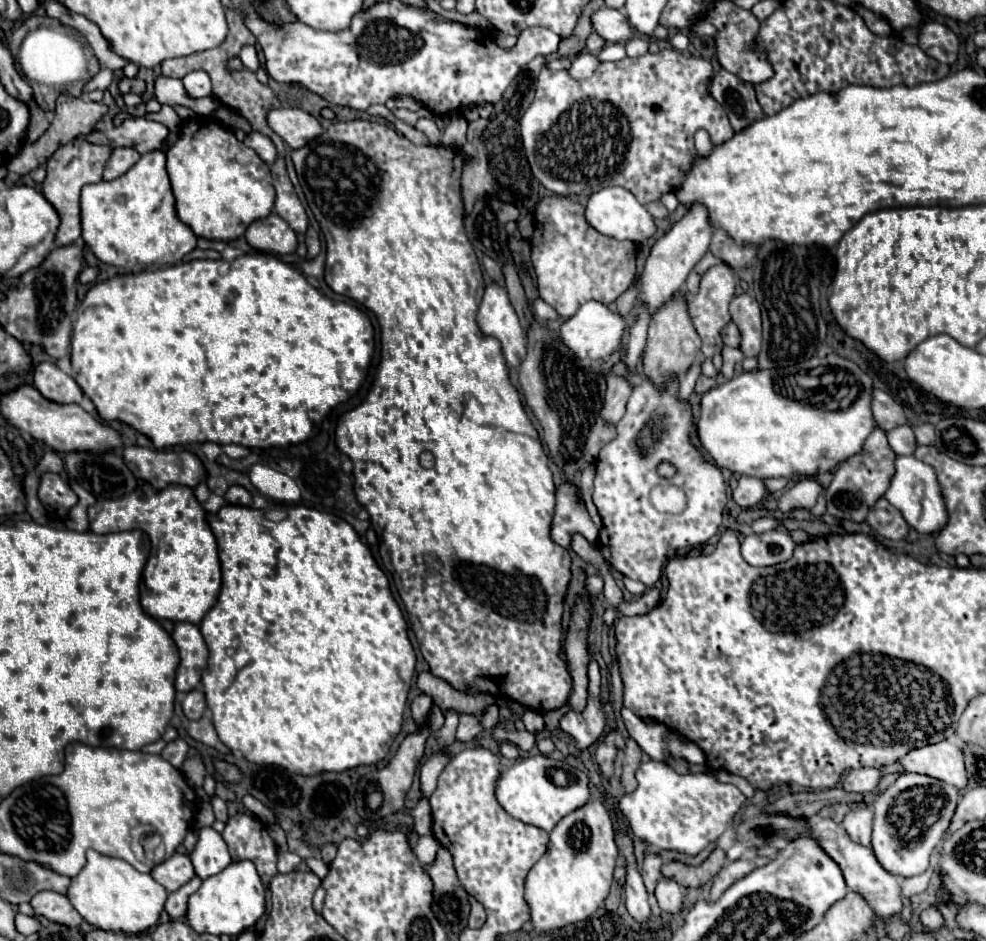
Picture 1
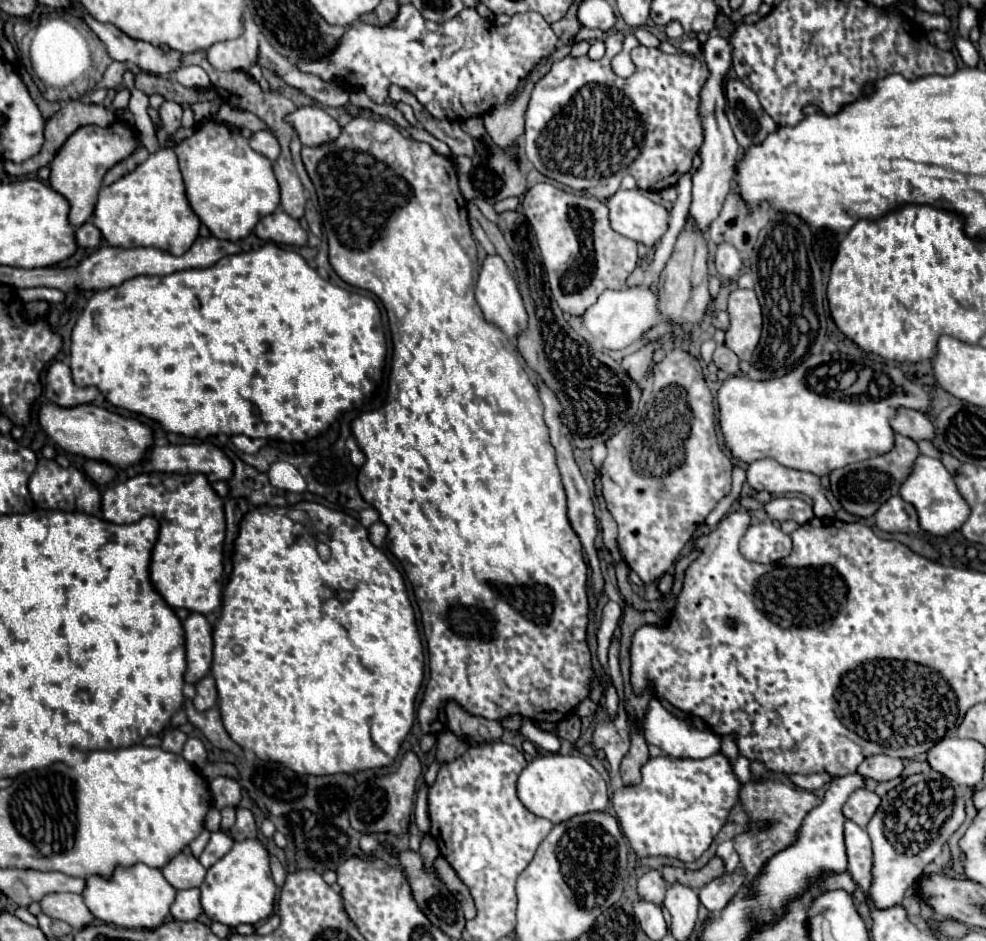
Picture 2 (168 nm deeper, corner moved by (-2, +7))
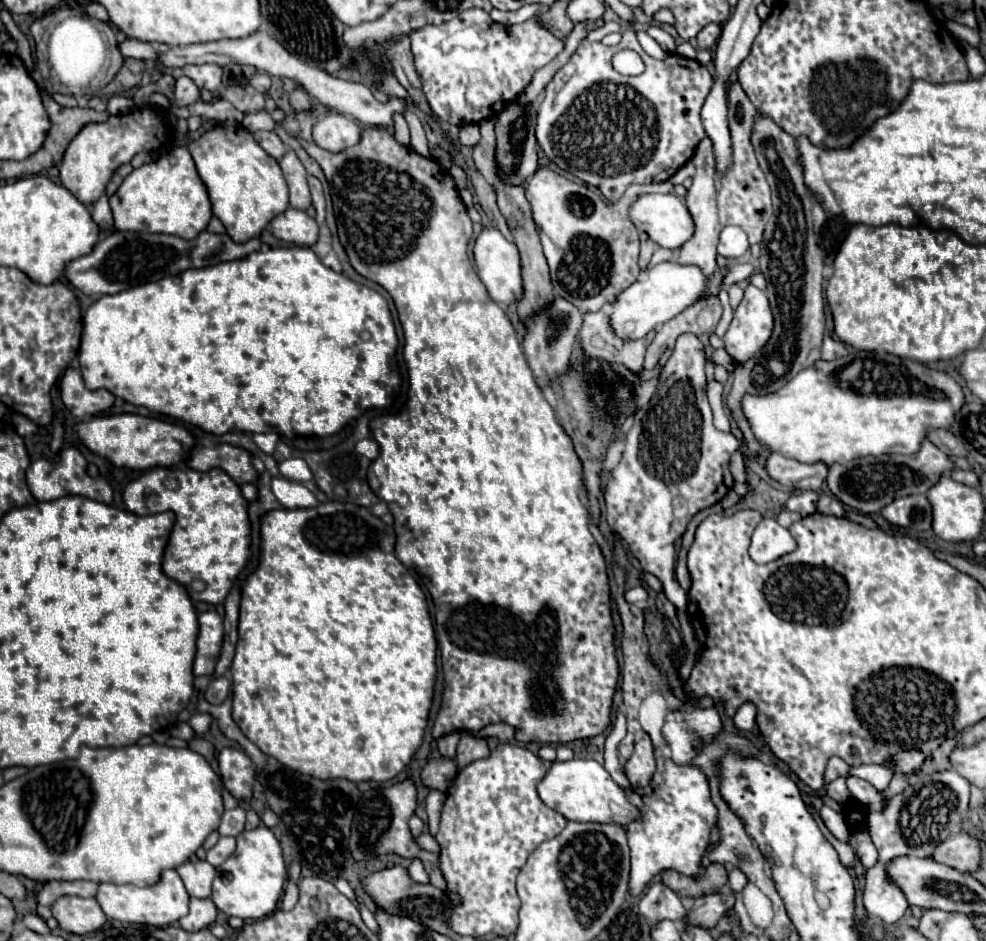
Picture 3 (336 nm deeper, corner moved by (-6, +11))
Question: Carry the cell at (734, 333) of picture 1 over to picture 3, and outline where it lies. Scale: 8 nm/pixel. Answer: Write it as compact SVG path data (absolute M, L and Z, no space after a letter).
M707 296L707 298L701 298L699 302L695 302L693 306L689 306L687 310L683 310L679 316L665 322L657 330L657 336L651 342L651 346L647 348L645 368L647 370L655 368L661 354L667 348L673 348L677 336L681 336L683 332L693 332L697 336L711 334L715 330L717 322L719 322L719 318L721 318L721 302L719 302L719 298L717 296Z

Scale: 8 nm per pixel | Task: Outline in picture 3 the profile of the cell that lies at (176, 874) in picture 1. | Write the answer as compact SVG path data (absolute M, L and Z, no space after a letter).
M189 858L185 864L177 868L189 896L193 898L209 898L211 896L211 882L215 878L215 868L199 858Z

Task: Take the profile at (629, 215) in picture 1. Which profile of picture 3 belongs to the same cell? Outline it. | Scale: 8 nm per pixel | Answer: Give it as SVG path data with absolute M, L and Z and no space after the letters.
M643 194L631 206L631 222L669 250L679 250L695 232L693 218L677 194Z

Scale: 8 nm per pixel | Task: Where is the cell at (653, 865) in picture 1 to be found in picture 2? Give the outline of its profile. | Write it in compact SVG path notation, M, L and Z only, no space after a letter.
M649 870L639 878L637 892L639 892L641 898L645 898L649 902L661 904L663 898L665 898L665 886L667 886L667 882L663 880L661 872L659 870Z

